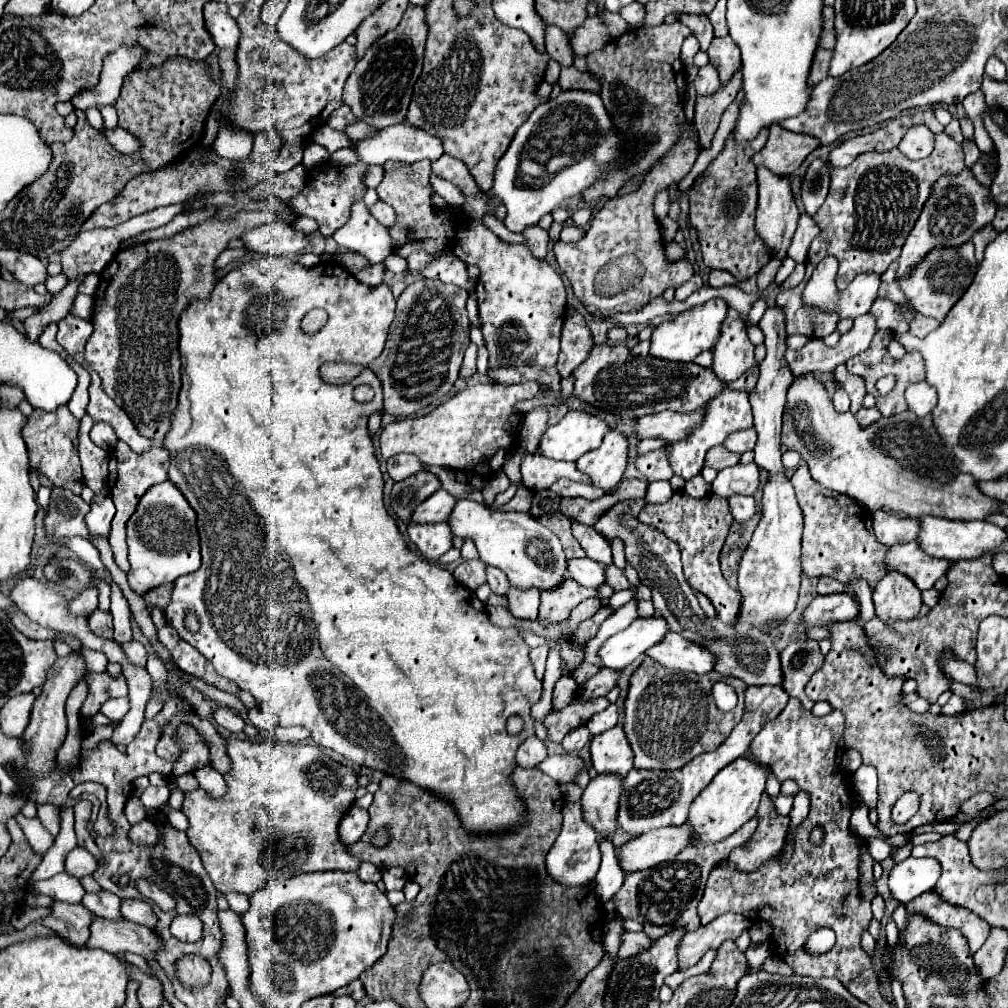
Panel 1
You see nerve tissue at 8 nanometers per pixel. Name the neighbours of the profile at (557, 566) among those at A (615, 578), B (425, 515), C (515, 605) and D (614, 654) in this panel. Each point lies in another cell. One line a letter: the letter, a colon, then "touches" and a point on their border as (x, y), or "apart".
A: apart
B: touches (451, 510)
C: touches (525, 589)
D: apart

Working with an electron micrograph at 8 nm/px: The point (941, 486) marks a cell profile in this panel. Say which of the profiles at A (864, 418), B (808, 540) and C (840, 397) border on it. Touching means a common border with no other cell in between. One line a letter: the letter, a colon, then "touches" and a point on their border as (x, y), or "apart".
A: touches (867, 424)
B: touches (833, 490)
C: touches (835, 407)

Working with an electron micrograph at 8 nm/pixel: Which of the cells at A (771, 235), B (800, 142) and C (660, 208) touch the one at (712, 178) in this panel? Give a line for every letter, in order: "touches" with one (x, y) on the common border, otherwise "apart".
A: touches (755, 215)
B: touches (760, 149)
C: apart

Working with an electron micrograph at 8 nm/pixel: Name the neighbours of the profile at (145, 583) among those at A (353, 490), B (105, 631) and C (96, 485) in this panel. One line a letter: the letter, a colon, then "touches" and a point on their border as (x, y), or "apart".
A: touches (195, 525)
B: apart
C: apart

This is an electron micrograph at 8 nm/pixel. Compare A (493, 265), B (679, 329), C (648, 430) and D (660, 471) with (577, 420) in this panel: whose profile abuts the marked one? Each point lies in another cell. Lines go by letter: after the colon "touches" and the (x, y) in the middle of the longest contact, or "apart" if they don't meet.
A: touches (559, 420)
B: apart
C: apart
D: apart

